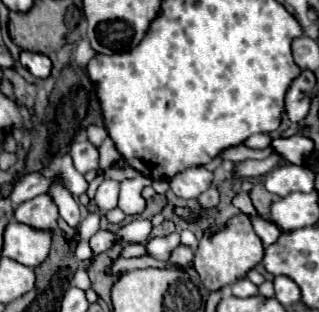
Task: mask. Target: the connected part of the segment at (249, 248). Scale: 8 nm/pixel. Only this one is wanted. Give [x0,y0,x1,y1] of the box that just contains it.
[192,213,264,291]

